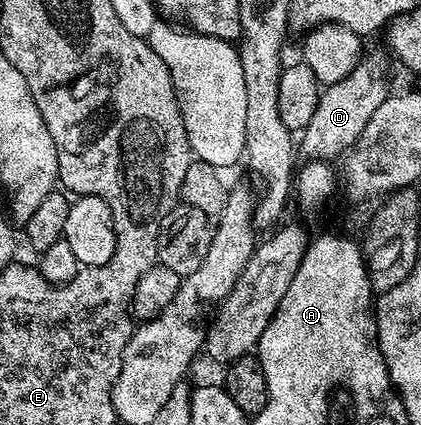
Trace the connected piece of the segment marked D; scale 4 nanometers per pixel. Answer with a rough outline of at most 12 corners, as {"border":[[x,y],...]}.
{"border":[[364,55],[320,91],[302,155],[342,157],[388,95],[382,58]]}

